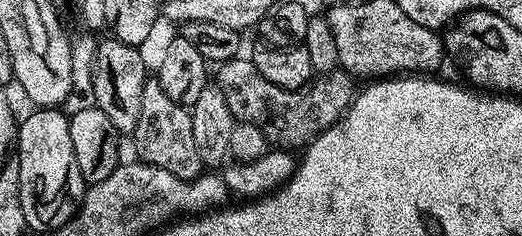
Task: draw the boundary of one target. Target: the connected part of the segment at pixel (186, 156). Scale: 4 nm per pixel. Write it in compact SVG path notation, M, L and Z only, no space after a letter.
M149 77L145 81L138 124L131 134L131 139L137 142L137 151L141 154L138 155L140 162L167 169L167 173L175 173L175 177L180 179L193 179L202 174L203 164L199 157L199 149L195 149L189 112L190 108L171 101L171 97L163 93L163 85L159 85L156 77Z

